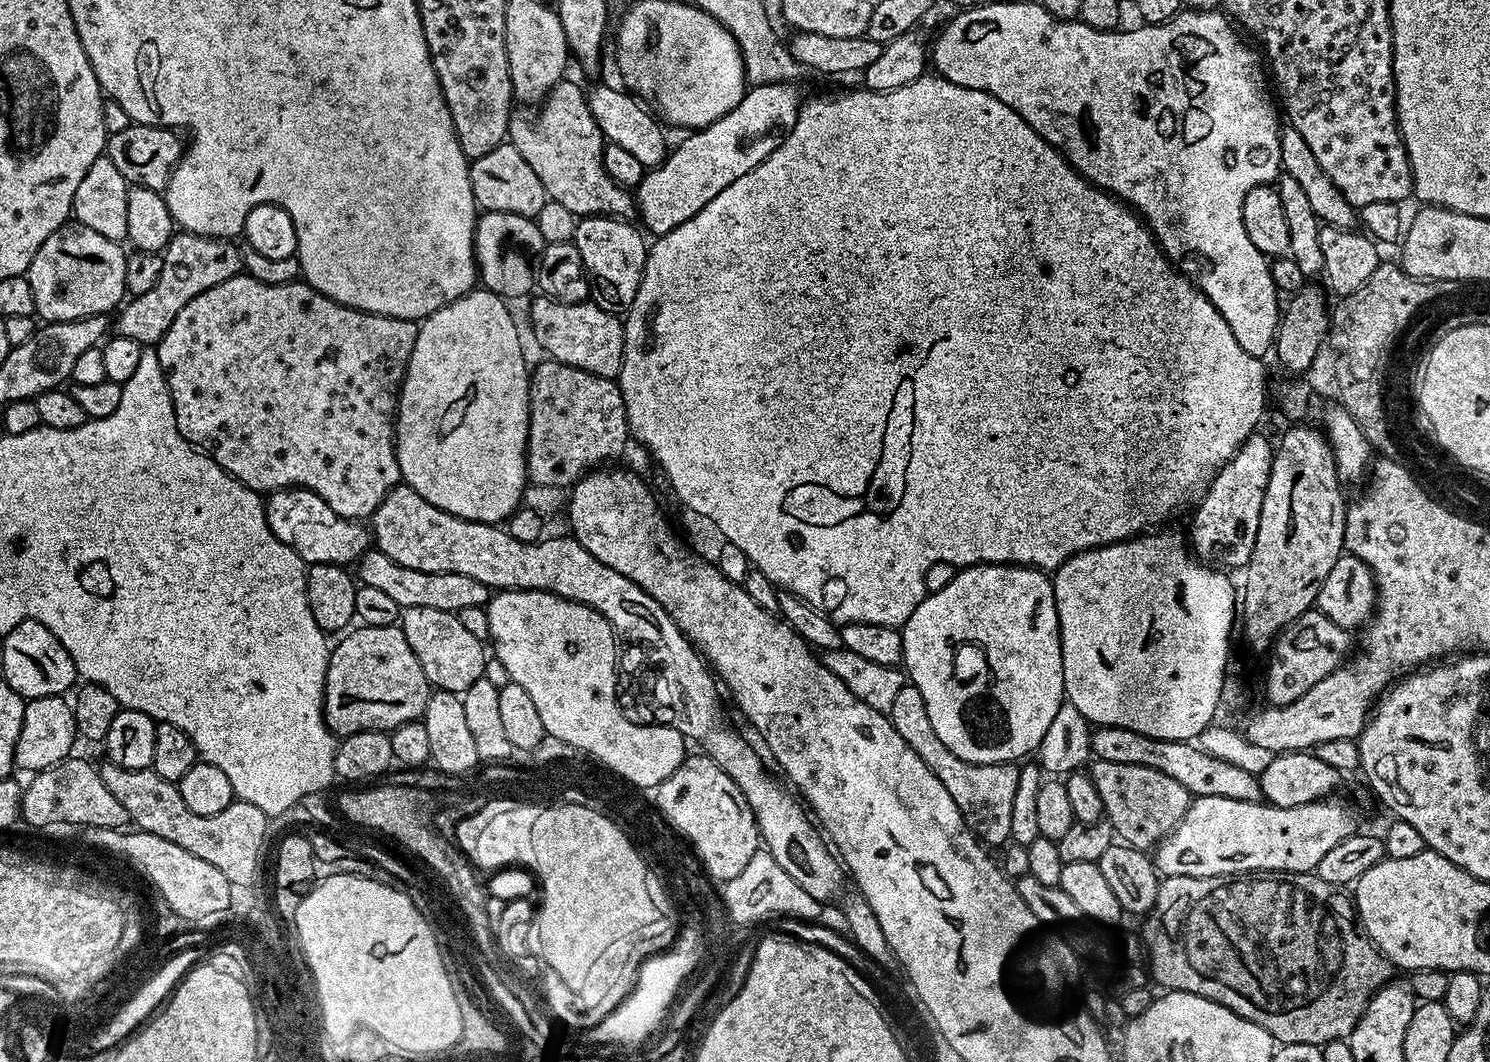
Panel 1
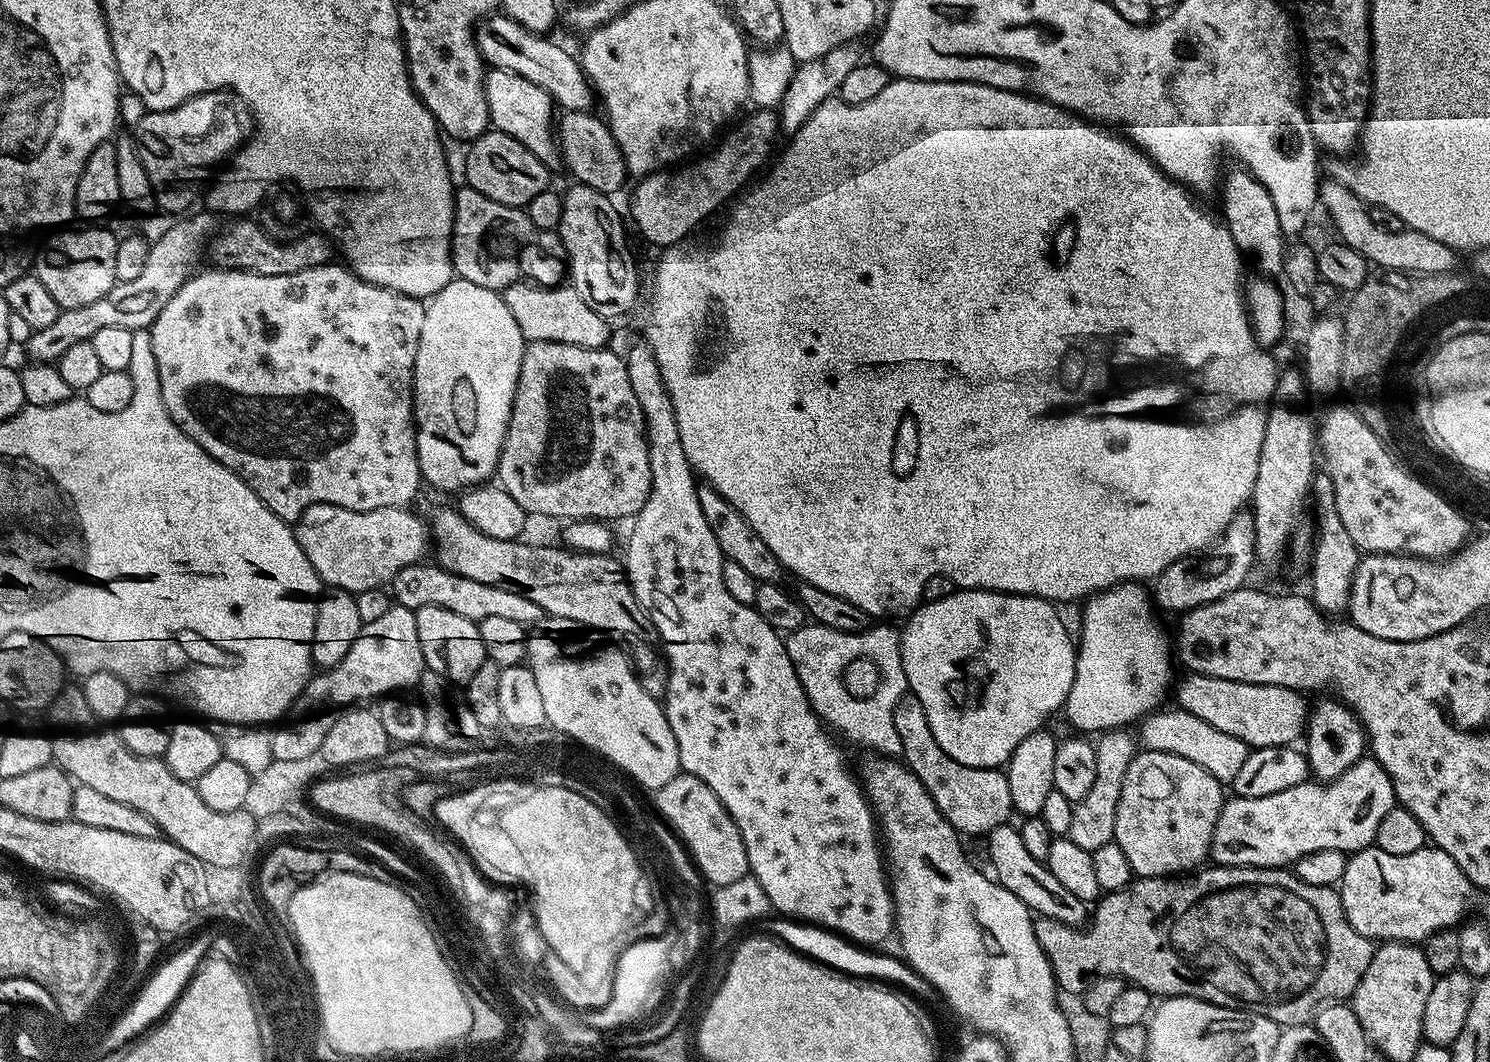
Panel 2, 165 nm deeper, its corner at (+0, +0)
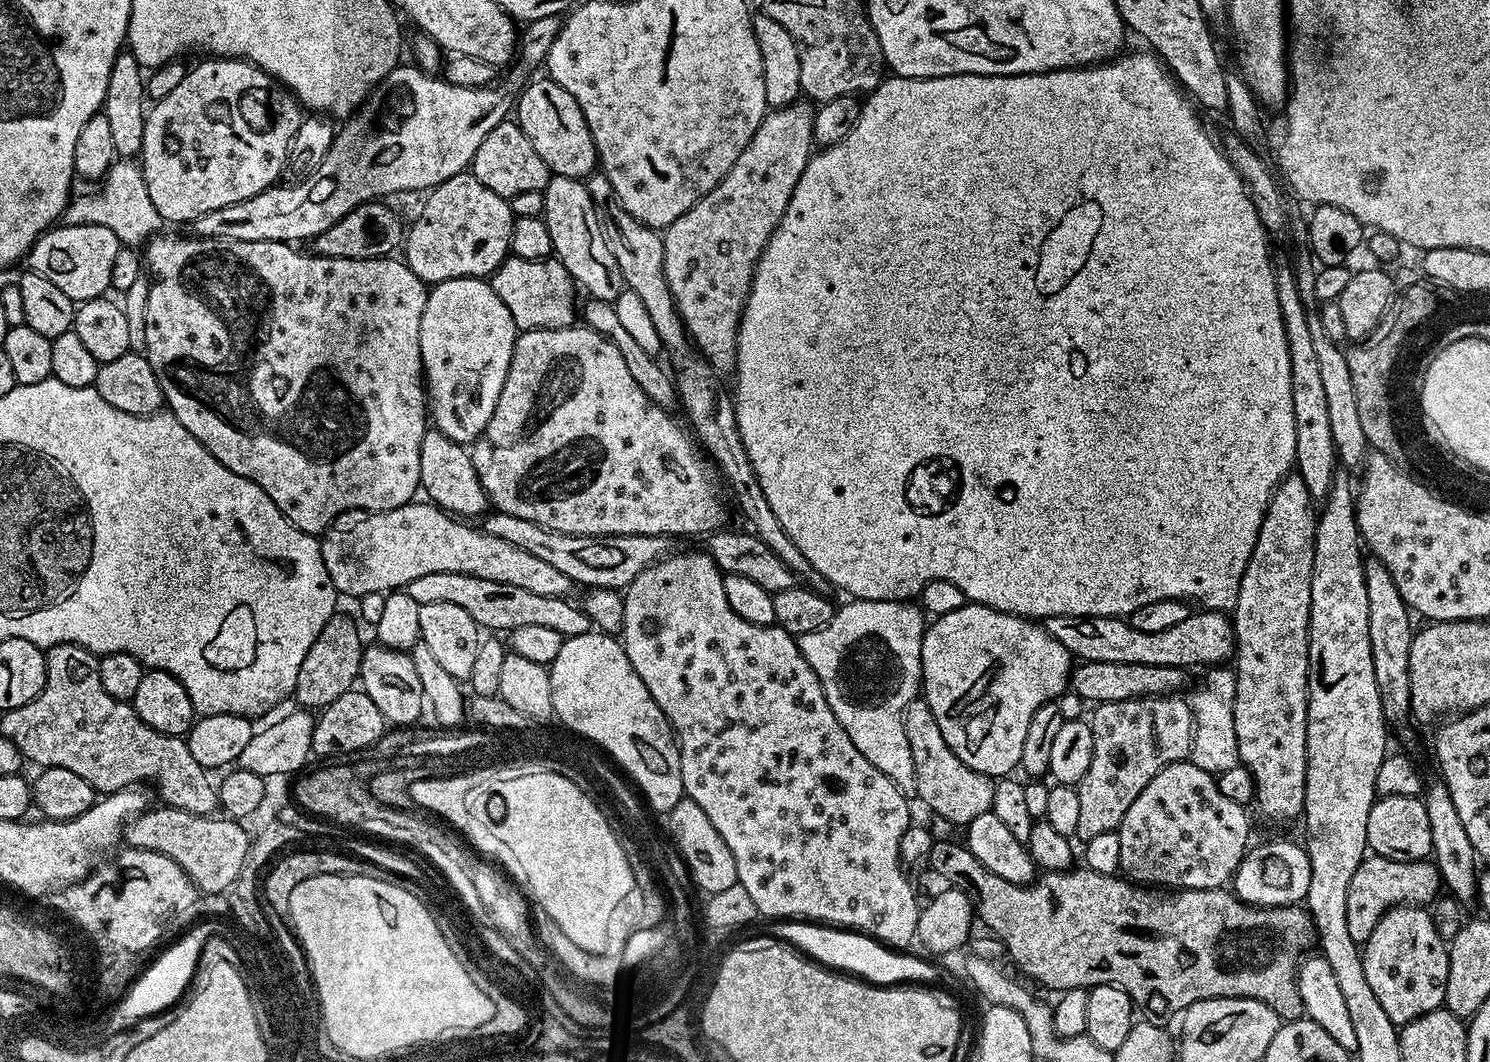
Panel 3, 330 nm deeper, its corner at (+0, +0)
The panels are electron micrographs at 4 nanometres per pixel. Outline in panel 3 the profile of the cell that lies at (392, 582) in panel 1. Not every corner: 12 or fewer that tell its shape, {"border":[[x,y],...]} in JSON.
{"border":[[422,574],[419,604],[454,602],[481,629],[593,631],[579,603],[470,574]]}

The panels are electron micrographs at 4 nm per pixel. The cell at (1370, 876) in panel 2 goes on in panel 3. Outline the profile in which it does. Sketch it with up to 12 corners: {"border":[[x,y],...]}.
{"border":[[1369,855],[1354,870],[1346,930],[1363,946],[1389,908],[1431,905],[1431,859]]}

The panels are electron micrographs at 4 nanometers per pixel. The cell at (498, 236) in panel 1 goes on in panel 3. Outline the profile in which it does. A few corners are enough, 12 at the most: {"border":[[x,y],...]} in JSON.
{"border":[[468,170],[424,198],[402,259],[428,286],[491,277],[511,203]]}

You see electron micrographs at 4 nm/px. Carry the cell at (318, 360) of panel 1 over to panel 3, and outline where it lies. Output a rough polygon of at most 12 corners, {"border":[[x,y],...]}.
{"border":[[155,235],[167,411],[319,537],[413,503],[403,259]]}

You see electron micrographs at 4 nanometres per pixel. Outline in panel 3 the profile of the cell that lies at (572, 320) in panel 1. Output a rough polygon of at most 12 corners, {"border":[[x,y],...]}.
{"border":[[510,254],[494,294],[520,332],[571,328],[578,288],[560,260]]}

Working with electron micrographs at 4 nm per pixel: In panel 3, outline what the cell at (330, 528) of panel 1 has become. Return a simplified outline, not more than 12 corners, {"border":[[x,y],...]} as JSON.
{"border":[[413,502],[344,512],[320,540],[341,597],[470,574],[573,595],[543,558]]}

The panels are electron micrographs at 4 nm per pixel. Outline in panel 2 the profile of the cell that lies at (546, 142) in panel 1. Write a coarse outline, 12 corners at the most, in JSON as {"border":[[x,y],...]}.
{"border":[[494,67],[491,127],[555,165],[554,105],[542,86]]}

